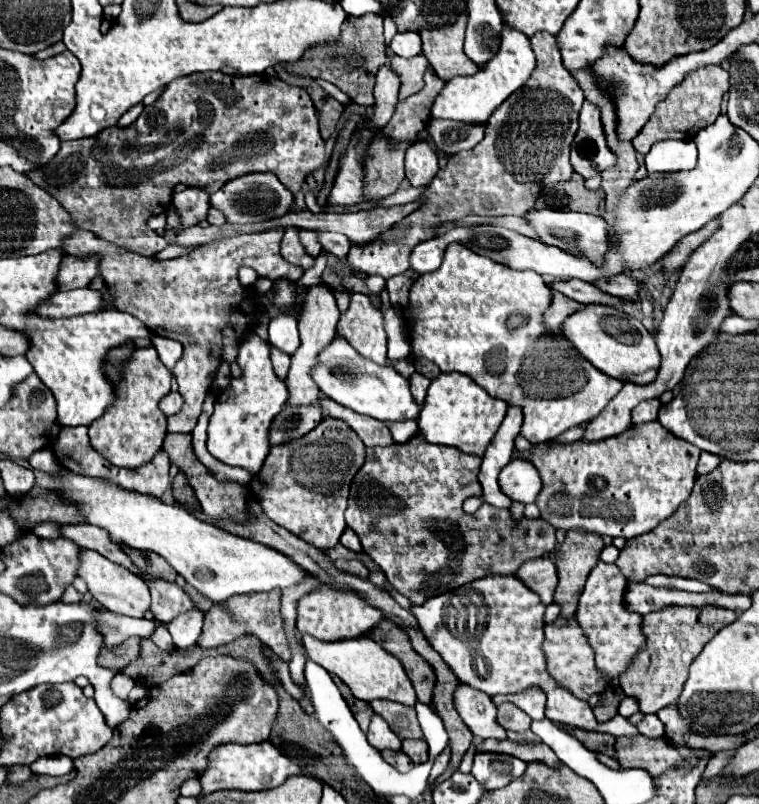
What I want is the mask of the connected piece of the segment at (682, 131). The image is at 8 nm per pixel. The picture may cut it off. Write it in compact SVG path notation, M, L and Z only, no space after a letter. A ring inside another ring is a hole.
M703 66L701 70L693 70L693 74L687 74L683 82L679 82L659 104L653 112L653 118L641 128L637 138L633 138L633 146L637 152L647 154L651 146L665 138L677 138L677 140L691 140L695 138L695 132L701 128L713 124L717 116L721 114L721 102L729 88L729 74L719 66Z

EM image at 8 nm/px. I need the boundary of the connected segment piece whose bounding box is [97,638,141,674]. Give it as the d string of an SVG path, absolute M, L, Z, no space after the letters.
M129 638L127 642L123 642L123 646L117 650L107 650L103 648L97 662L103 668L113 670L115 674L123 672L123 668L127 668L135 658L139 658L139 650L141 650L141 638Z

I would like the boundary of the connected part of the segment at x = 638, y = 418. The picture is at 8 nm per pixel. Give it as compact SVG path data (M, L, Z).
M655 398L655 400L645 400L641 404L637 404L633 408L633 422L635 424L643 424L643 422L651 422L657 418L659 414L659 408L661 408L661 402Z

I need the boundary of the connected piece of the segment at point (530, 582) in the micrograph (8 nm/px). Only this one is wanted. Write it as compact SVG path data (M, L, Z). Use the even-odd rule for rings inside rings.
M549 556L525 562L517 570L517 578L521 578L525 582L525 586L529 586L533 592L537 592L545 604L553 602L553 594L555 594L559 578L557 578L555 562Z

